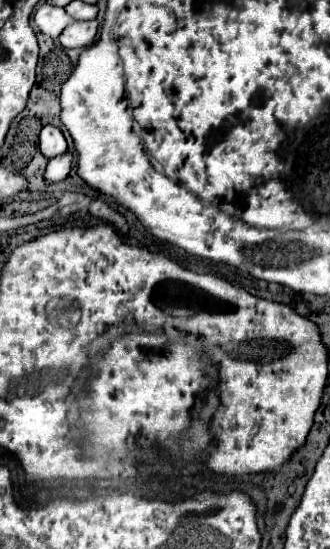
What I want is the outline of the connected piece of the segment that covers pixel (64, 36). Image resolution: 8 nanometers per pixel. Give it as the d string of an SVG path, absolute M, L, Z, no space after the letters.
M90 20L90 22L72 22L70 26L66 26L66 30L60 34L60 44L64 48L84 48L90 46L94 42L98 34L98 22Z

